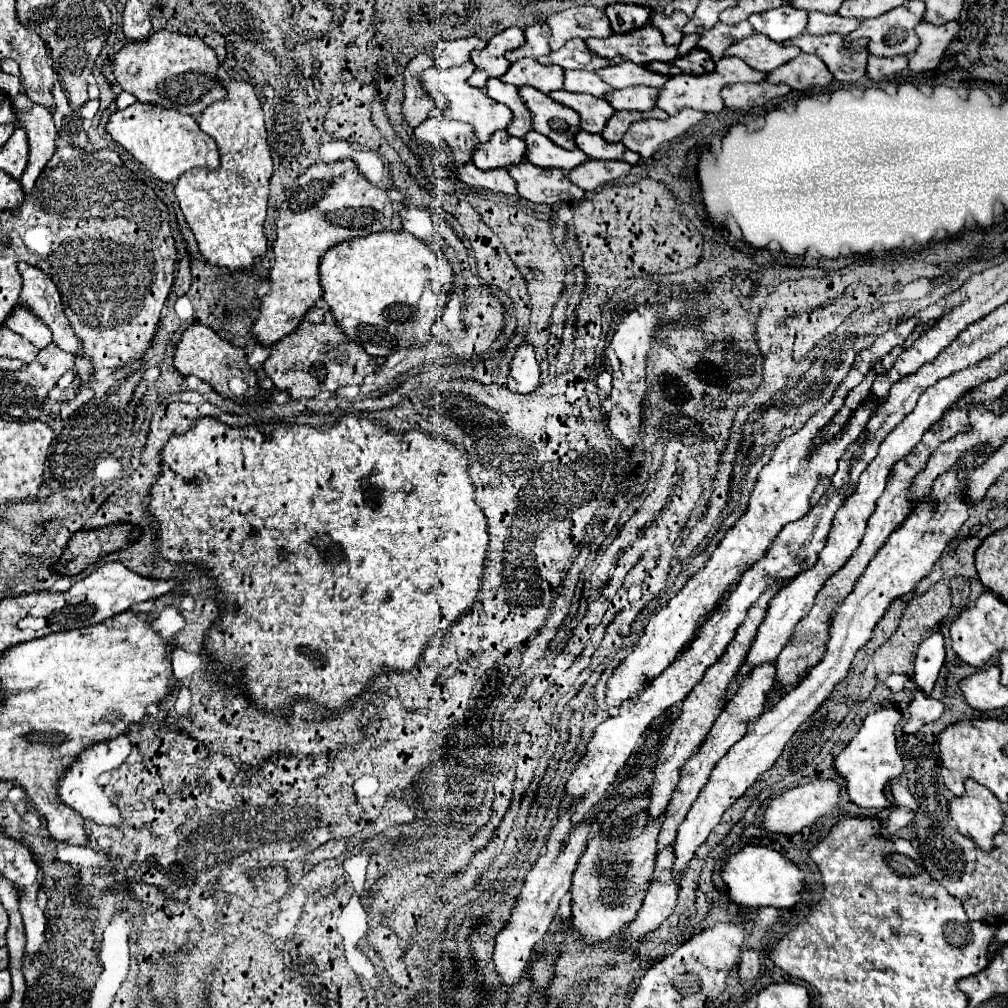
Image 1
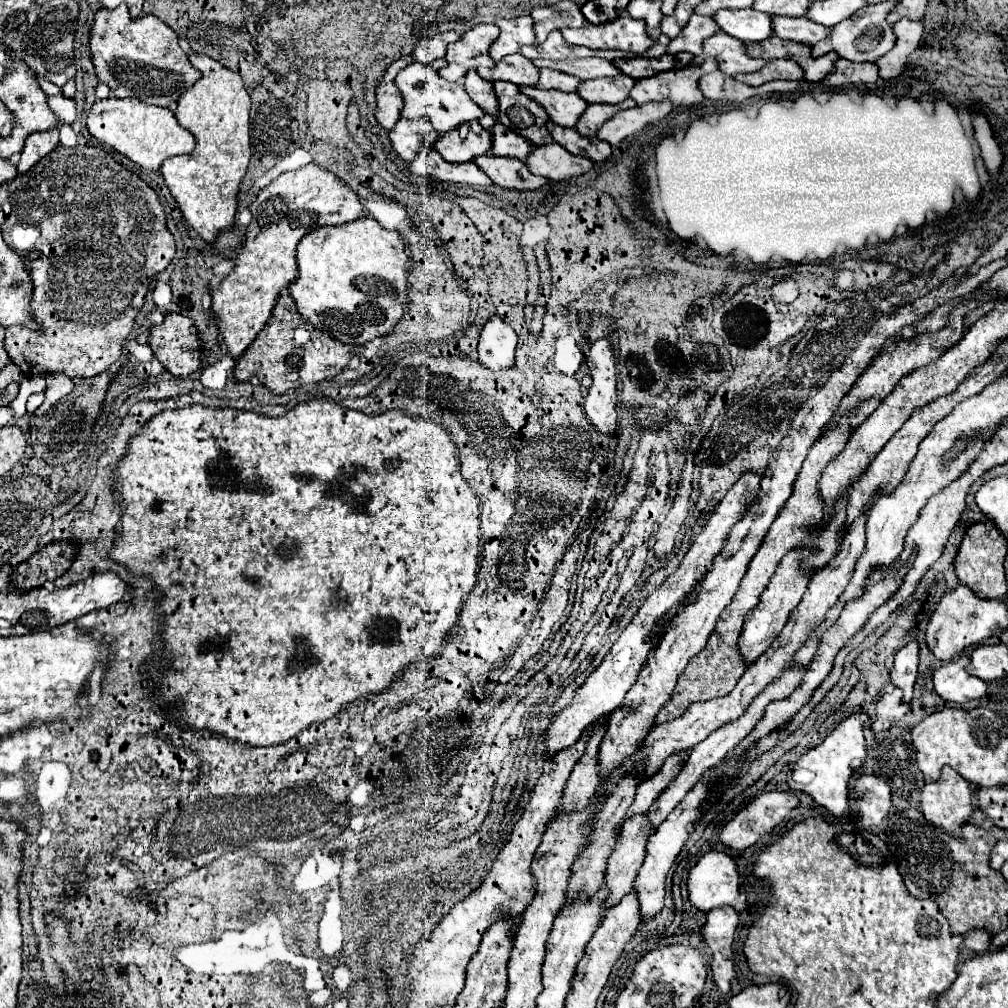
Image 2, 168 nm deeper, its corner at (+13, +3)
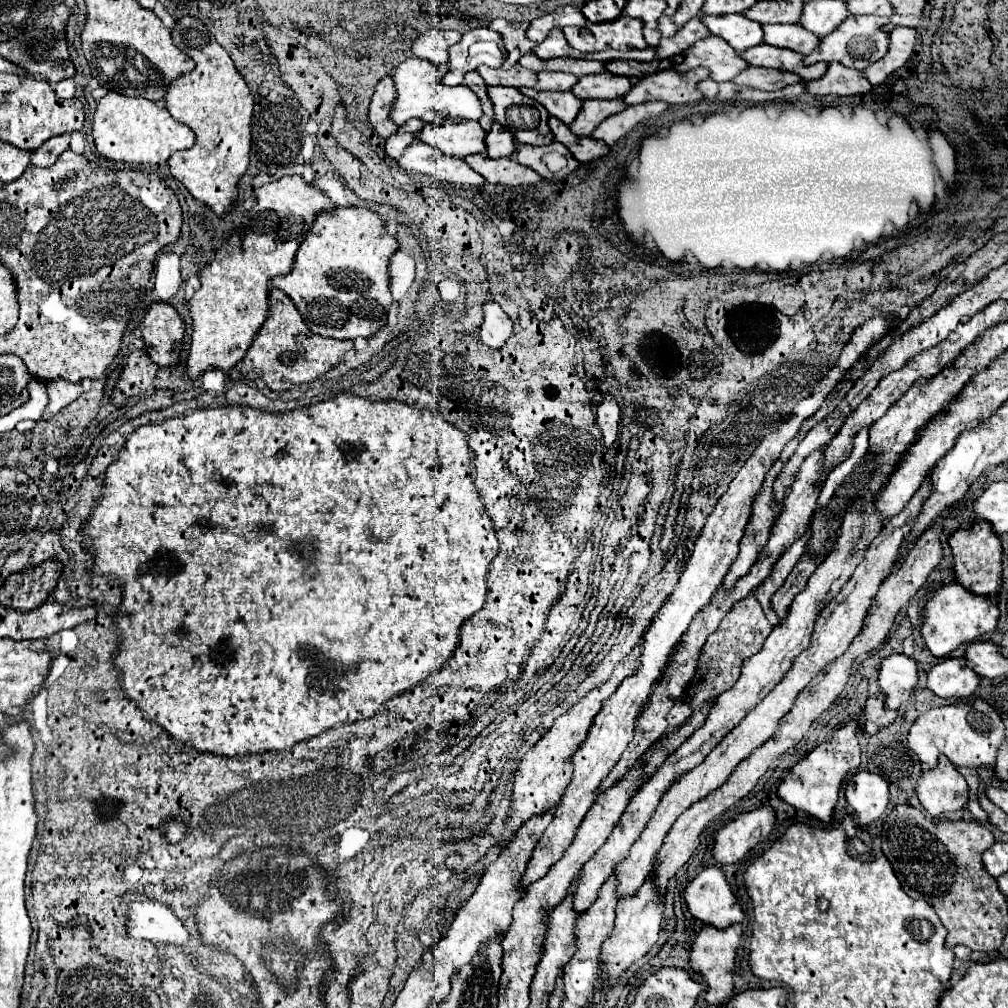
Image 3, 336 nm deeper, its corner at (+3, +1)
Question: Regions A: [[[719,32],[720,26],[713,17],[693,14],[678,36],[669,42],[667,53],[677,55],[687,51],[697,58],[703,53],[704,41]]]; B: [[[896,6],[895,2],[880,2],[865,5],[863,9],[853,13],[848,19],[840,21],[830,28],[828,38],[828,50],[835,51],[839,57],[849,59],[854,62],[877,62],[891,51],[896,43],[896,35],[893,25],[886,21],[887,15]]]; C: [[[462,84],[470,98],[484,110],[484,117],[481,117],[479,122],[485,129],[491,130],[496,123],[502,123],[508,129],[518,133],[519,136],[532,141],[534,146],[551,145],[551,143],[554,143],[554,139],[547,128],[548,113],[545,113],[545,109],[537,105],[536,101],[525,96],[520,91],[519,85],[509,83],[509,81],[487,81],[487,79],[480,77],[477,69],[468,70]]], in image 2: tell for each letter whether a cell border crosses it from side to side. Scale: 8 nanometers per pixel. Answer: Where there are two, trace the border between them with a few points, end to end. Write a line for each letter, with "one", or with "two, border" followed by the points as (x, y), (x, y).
A: one
B: one
C: two, border (494, 82), (493, 91), (498, 102), (497, 120), (499, 122)

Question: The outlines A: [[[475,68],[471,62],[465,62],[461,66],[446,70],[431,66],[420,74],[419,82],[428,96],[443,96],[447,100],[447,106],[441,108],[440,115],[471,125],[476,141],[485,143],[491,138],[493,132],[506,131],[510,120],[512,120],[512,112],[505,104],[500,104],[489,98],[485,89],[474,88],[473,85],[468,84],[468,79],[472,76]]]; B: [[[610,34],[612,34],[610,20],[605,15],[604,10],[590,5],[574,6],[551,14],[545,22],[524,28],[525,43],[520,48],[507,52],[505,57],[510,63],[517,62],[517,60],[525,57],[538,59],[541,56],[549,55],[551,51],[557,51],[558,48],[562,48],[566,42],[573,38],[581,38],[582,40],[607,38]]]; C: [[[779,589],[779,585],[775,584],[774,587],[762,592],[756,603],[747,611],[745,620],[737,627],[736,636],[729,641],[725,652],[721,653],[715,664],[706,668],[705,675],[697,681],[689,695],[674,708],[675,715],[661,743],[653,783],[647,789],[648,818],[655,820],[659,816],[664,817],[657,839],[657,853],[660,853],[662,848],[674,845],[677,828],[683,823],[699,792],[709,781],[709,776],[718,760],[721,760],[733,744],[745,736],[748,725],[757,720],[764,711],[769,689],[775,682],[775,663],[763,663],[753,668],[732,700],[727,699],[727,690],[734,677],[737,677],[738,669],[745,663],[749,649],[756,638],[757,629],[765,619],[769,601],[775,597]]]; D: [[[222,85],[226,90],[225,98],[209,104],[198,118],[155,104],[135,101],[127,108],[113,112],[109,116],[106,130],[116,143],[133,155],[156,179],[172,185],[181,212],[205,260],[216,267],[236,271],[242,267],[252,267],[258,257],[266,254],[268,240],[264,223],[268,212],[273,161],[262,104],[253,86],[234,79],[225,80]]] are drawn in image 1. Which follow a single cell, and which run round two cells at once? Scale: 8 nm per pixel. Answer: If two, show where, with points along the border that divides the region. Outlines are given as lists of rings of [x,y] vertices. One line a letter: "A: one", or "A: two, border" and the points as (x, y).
A: one
B: two, border (545, 21), (550, 29), (548, 45), (552, 50)
C: two, border (728, 700), (699, 746), (680, 766), (679, 780), (672, 789), (663, 814)
D: two, border (197, 118), (198, 126), (216, 143), (218, 165), (213, 168), (191, 168), (171, 184)

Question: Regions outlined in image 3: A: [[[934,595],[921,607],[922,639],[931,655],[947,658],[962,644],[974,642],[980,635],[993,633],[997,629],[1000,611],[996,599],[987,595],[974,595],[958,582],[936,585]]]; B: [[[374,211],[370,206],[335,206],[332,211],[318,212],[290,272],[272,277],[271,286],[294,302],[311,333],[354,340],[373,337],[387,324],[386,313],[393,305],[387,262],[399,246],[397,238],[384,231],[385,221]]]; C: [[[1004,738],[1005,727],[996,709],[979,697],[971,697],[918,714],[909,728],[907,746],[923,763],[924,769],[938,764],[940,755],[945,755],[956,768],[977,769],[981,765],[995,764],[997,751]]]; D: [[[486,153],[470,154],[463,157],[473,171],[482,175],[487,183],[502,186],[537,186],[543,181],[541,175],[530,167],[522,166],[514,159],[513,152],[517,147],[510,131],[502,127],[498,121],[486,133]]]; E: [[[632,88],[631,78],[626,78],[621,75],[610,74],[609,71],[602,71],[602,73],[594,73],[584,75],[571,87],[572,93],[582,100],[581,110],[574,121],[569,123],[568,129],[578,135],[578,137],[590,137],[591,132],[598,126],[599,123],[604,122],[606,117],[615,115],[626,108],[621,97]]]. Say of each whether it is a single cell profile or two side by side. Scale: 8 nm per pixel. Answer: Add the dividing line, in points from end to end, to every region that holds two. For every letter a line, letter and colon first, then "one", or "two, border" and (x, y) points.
A: one
B: one
C: one
D: two, border (485, 154), (491, 158), (512, 156)
E: two, border (620, 99), (586, 98), (582, 101)

